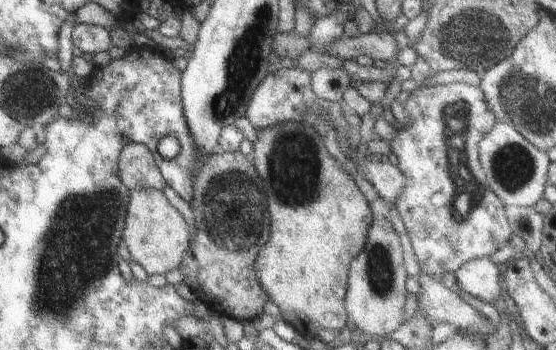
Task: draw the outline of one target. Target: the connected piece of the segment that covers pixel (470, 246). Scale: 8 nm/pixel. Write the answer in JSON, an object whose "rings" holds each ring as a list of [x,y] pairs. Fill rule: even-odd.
{"rings":[[[451,82],[435,86],[419,86],[418,88],[412,89],[409,91],[408,99],[403,103],[409,117],[411,117],[411,125],[409,127],[403,127],[403,129],[398,129],[397,137],[391,139],[390,142],[390,151],[395,155],[397,160],[396,168],[399,169],[401,175],[403,175],[403,191],[399,193],[399,197],[395,199],[395,209],[401,217],[401,221],[405,227],[407,237],[411,243],[411,249],[417,259],[417,265],[419,271],[423,275],[429,275],[429,277],[435,277],[435,279],[440,281],[442,275],[445,273],[454,273],[457,267],[461,267],[463,263],[469,261],[470,259],[476,257],[487,257],[493,252],[503,247],[505,243],[511,237],[511,228],[509,227],[509,222],[507,221],[504,204],[502,201],[485,185],[484,173],[479,165],[479,157],[477,157],[477,145],[479,145],[479,140],[491,127],[493,127],[493,122],[495,121],[495,116],[491,113],[487,103],[485,103],[485,97],[483,97],[483,92],[479,89],[479,86],[472,86],[464,82]],[[435,131],[437,131],[437,139],[441,137],[446,137],[445,147],[441,147],[441,153],[435,161]]]}

